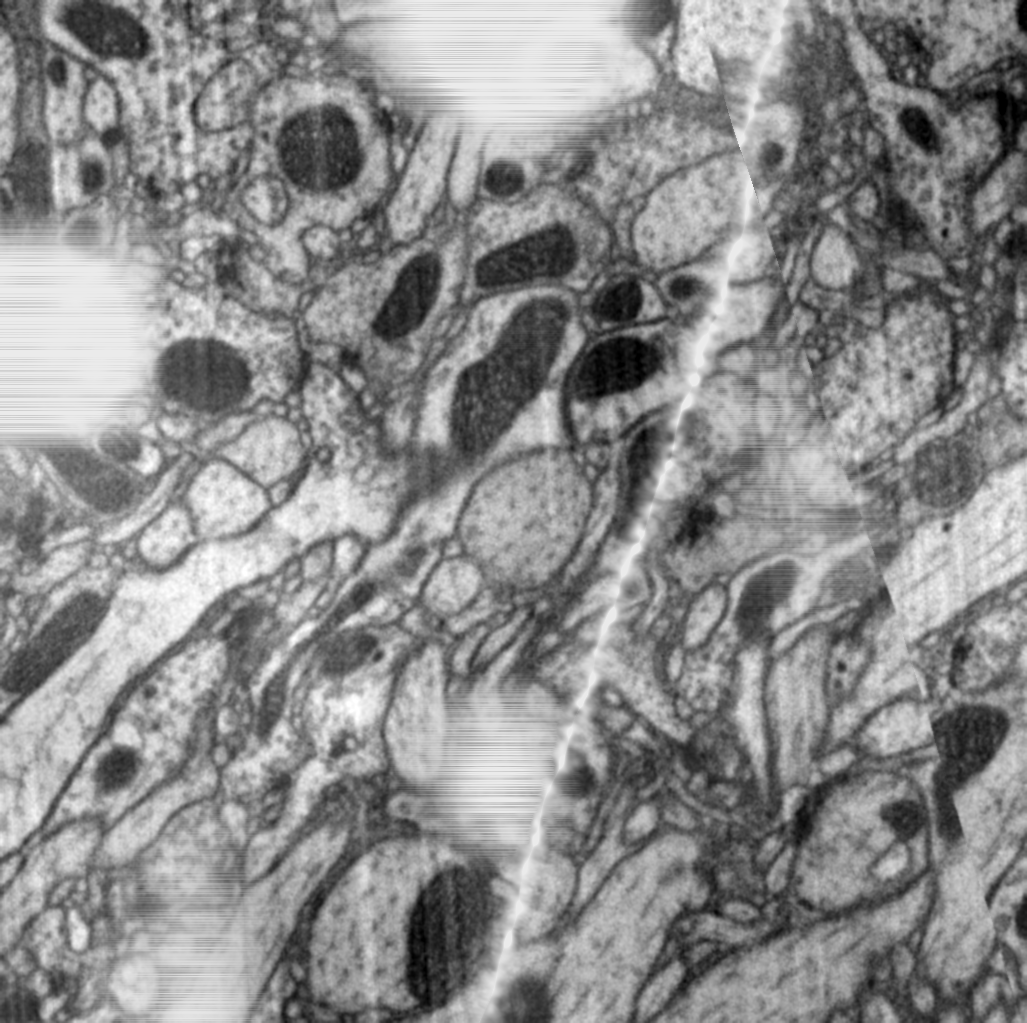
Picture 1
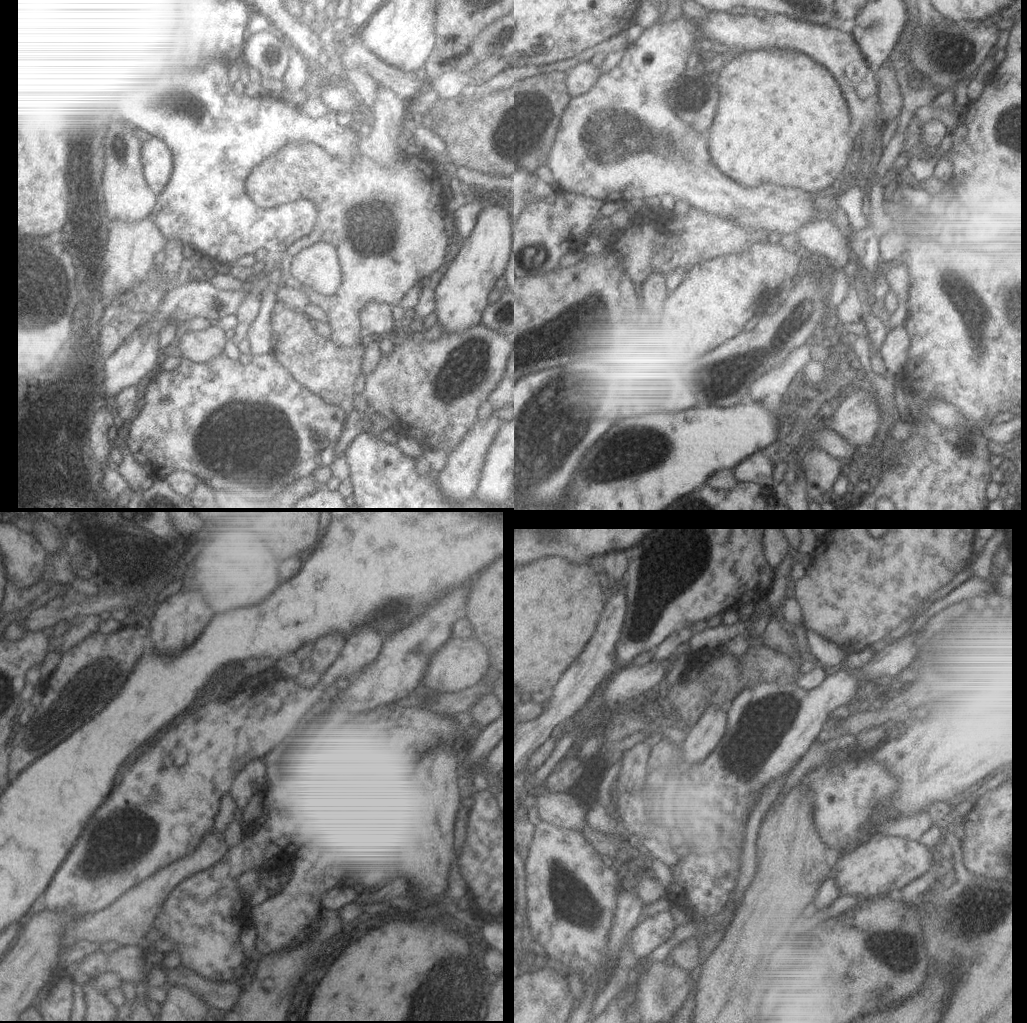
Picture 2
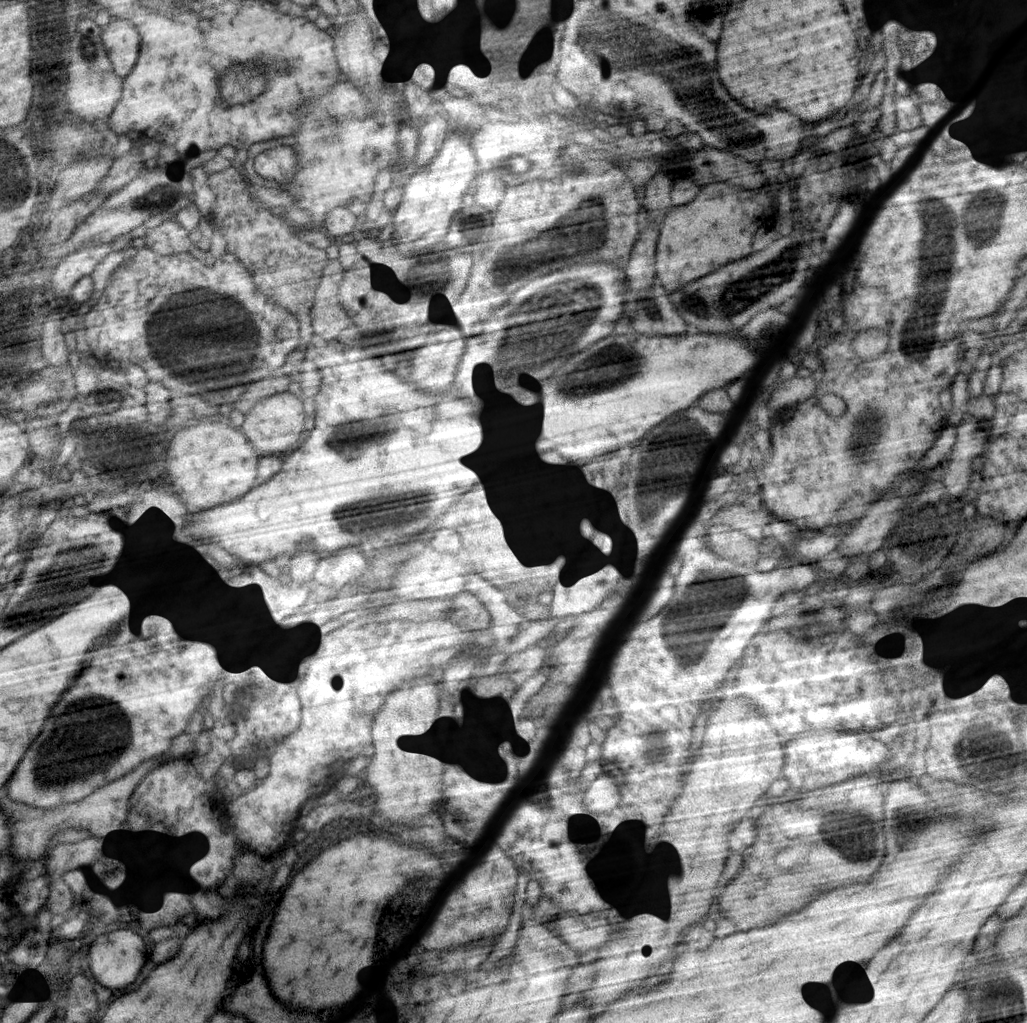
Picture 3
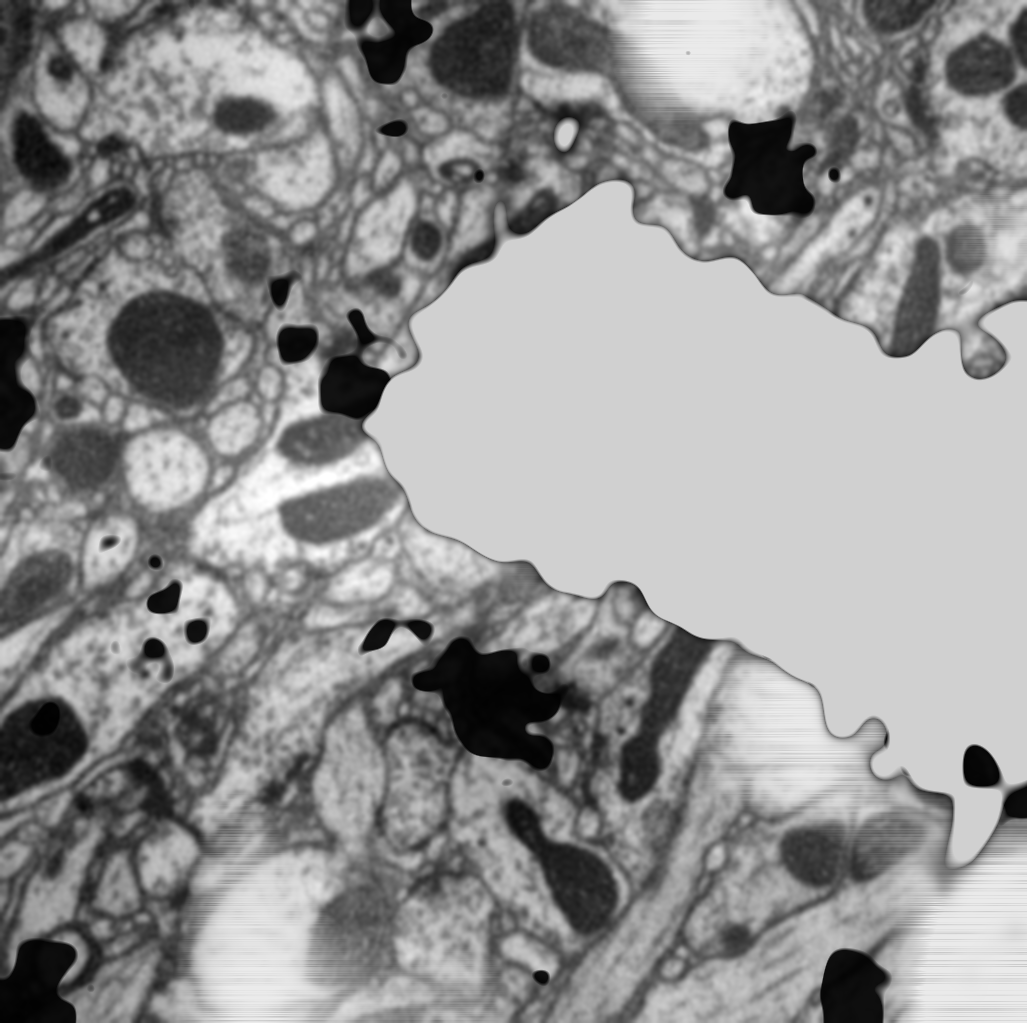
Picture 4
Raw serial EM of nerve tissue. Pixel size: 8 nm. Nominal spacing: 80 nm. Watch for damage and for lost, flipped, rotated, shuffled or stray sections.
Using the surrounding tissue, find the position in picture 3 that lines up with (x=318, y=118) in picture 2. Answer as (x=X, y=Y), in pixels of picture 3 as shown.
(x=286, y=15)

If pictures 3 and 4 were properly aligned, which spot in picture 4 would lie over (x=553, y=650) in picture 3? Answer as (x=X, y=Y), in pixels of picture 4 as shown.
(x=488, y=646)

